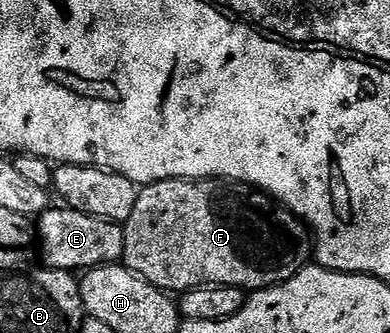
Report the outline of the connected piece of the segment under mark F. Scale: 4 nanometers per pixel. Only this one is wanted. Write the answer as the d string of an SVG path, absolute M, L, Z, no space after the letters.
M168 178L162 182L153 182L150 186L142 186L137 191L135 209L123 224L125 231L125 257L124 265L134 270L141 278L145 278L153 286L166 292L184 292L194 290L196 286L238 286L246 292L265 290L268 286L278 286L291 280L311 262L311 231L300 218L293 215L290 210L280 202L269 197L268 194L245 185L243 182L228 180L198 180L196 178Z

